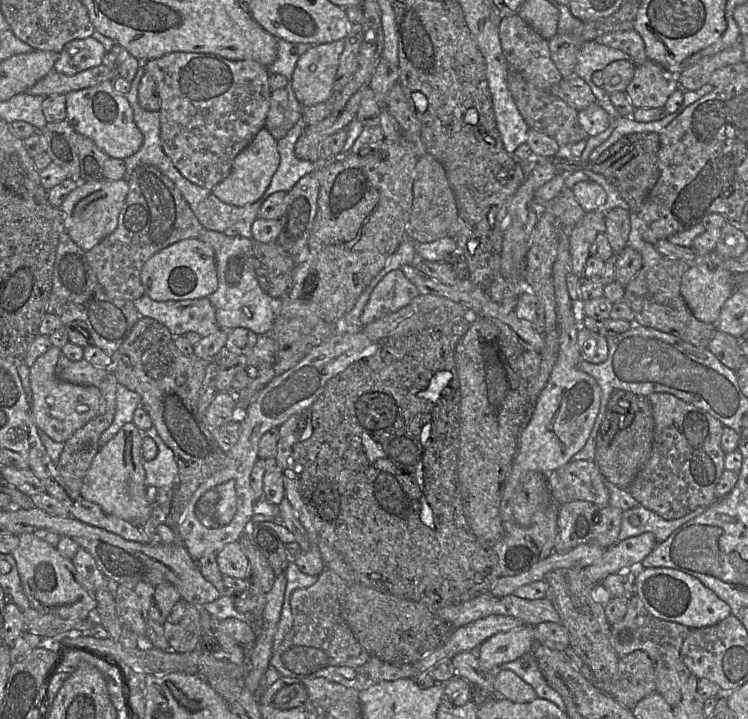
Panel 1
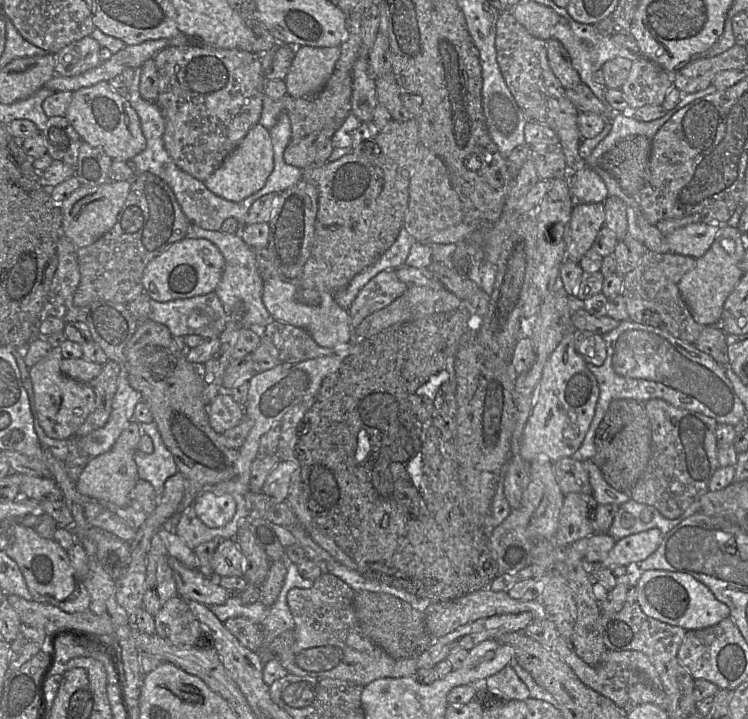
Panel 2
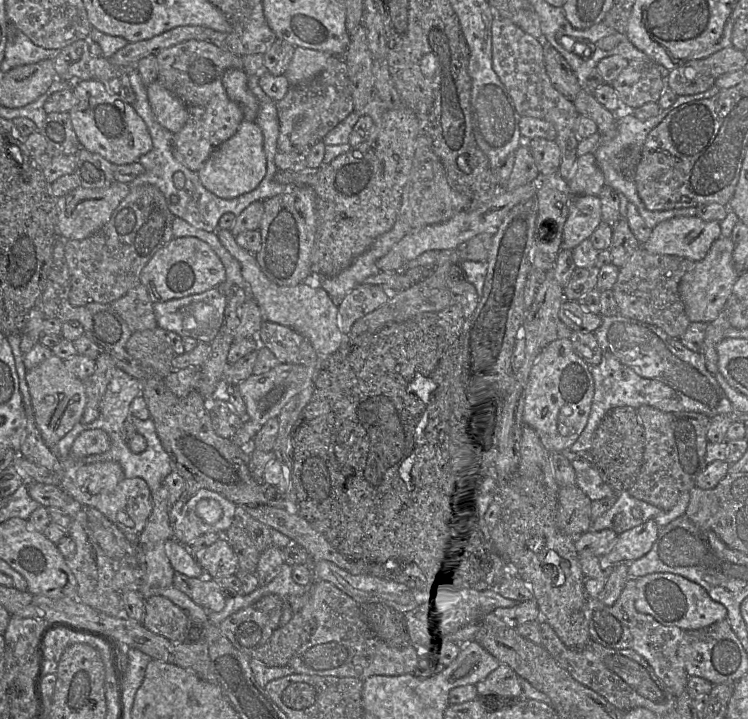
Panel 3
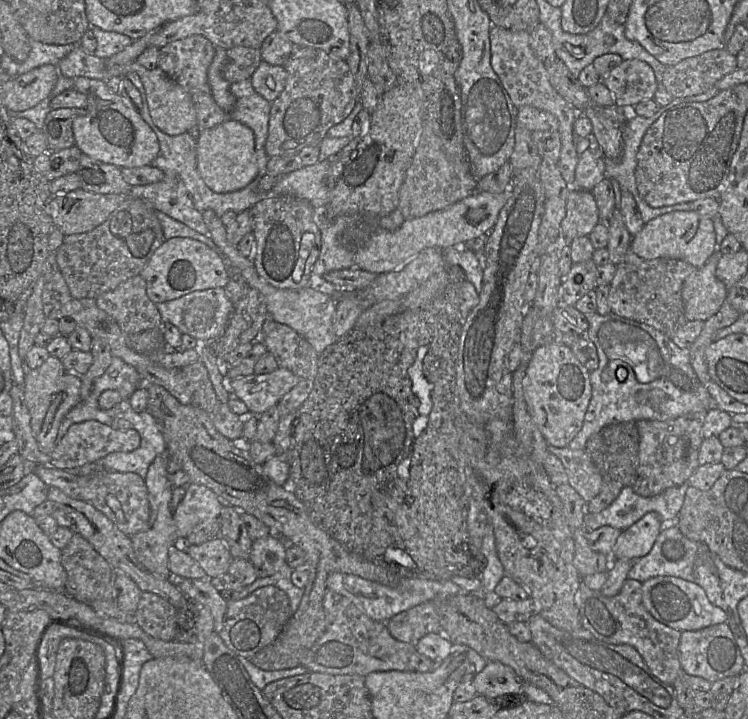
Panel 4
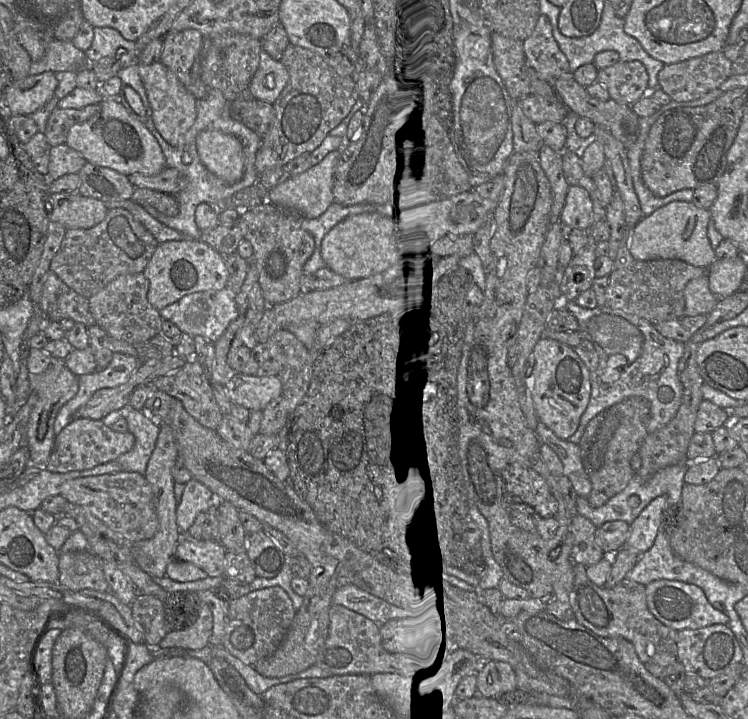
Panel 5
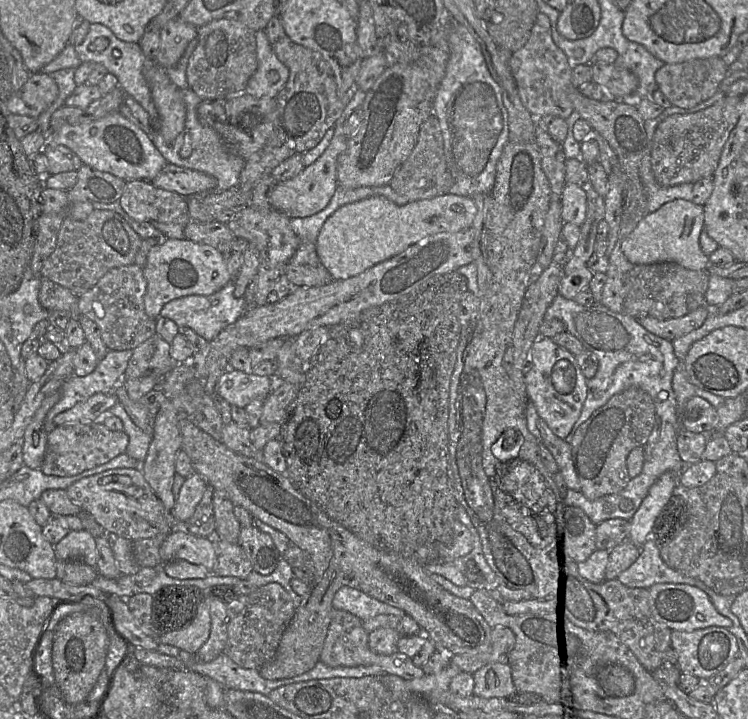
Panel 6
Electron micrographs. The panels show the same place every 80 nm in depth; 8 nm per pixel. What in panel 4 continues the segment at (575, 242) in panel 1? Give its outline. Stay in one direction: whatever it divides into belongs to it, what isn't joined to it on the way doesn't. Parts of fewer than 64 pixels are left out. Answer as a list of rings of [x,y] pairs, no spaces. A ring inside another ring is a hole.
[[[572,187],[566,204],[566,215],[561,224],[567,243],[581,236],[588,236],[601,222],[597,202],[591,191]]]

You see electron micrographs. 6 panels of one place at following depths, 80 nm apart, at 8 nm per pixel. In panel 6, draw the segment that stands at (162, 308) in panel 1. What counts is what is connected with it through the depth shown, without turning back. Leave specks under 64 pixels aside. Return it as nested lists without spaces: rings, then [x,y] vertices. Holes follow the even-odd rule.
[[[230,281],[226,286],[211,295],[190,295],[172,300],[165,304],[160,316],[173,320],[179,328],[188,327],[208,342],[212,341],[227,326],[236,322],[247,310],[244,298],[234,295],[235,283]]]

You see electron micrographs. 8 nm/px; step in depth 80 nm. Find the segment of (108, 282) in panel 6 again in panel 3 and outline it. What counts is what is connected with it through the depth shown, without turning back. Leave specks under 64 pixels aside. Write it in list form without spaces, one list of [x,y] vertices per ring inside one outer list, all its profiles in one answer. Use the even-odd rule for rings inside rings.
[[[139,284],[111,306],[125,320],[132,332],[155,329],[157,326],[153,302],[146,287]]]

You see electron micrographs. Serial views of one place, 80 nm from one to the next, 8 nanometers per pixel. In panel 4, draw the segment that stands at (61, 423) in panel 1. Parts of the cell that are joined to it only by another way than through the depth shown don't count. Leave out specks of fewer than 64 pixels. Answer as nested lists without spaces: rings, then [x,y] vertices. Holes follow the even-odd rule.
[[[50,355],[38,368],[26,370],[22,388],[31,415],[33,435],[40,450],[50,455],[56,446],[56,436],[62,420],[81,401],[81,376],[67,370],[61,359]]]

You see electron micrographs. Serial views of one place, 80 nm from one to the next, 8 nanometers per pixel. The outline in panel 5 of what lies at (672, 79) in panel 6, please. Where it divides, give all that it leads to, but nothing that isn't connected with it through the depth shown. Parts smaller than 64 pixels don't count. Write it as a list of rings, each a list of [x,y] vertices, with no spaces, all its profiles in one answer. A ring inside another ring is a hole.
[[[724,51],[666,64],[658,75],[659,86],[673,101],[689,102],[718,89],[732,75],[732,65]]]

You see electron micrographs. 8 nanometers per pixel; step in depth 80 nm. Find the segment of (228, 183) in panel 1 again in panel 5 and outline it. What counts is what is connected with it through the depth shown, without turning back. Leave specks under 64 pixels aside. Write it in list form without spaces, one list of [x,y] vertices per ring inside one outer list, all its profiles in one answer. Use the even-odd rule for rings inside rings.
[[[206,129],[197,135],[196,147],[202,164],[216,177],[227,183],[234,183],[242,178],[243,148],[236,137]]]

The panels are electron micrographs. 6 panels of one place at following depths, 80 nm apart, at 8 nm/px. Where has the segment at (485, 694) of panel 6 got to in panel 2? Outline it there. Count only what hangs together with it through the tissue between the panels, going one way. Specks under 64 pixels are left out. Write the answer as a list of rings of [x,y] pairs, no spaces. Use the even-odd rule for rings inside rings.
[[[508,665],[488,677],[483,685],[502,700],[525,700],[530,698],[529,689]]]

